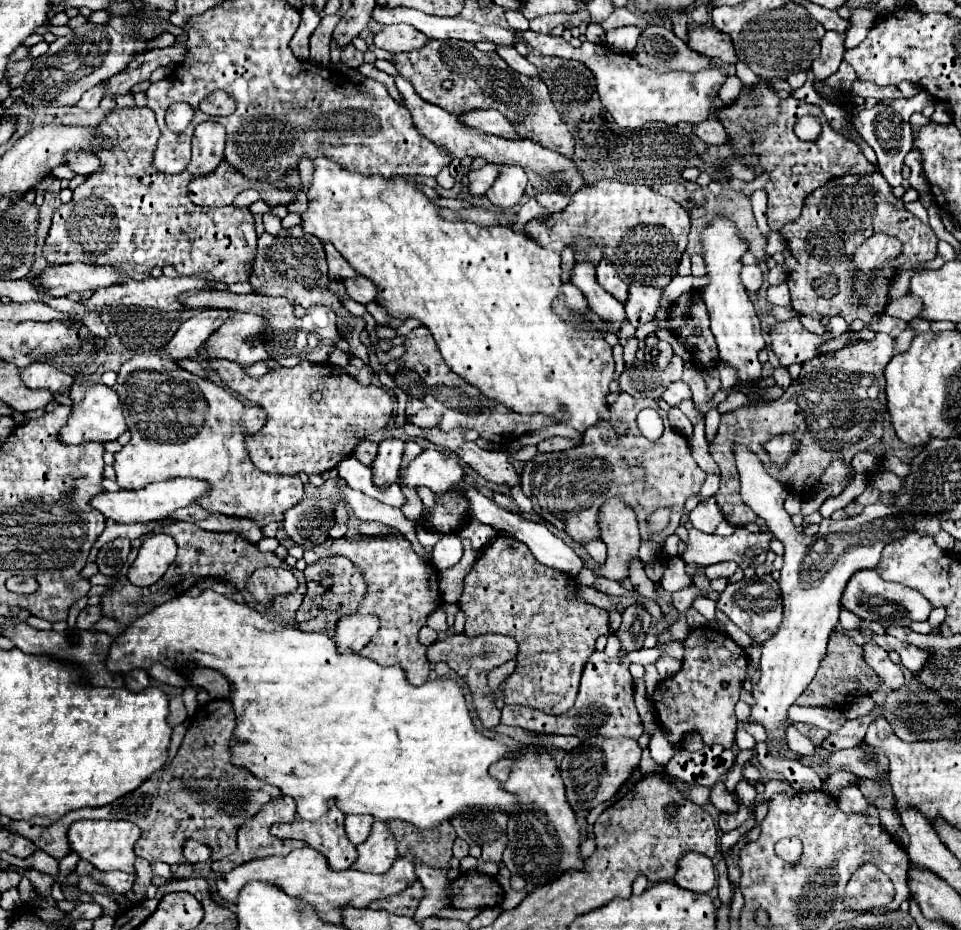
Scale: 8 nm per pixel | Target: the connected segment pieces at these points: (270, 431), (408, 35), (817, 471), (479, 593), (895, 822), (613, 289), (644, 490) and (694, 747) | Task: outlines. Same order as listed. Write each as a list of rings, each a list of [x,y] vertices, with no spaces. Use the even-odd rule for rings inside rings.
[[[220,361],[220,363],[210,363],[212,369],[220,375],[222,383],[228,385],[234,393],[244,395],[252,405],[260,405],[266,409],[270,415],[268,425],[258,431],[256,435],[246,435],[246,449],[252,459],[252,463],[264,471],[264,473],[274,473],[274,475],[296,475],[300,471],[312,475],[320,475],[324,471],[334,469],[342,459],[352,455],[354,447],[362,443],[368,435],[384,429],[392,417],[394,411],[394,399],[384,387],[376,385],[360,385],[354,377],[344,373],[340,367],[334,365],[316,365],[310,361],[300,361],[296,367],[280,367],[274,369],[268,375],[262,375],[258,379],[252,379],[244,373],[244,367],[236,367],[236,363]],[[312,393],[322,393],[320,403],[312,403],[310,395]]]
[[[392,25],[392,27],[384,27],[376,37],[374,37],[374,45],[380,49],[386,49],[390,53],[408,53],[414,49],[422,49],[430,39],[408,25]]]
[[[878,333],[872,341],[850,343],[840,351],[818,355],[804,363],[800,377],[792,381],[780,399],[746,405],[722,415],[718,435],[710,445],[710,455],[722,471],[720,489],[714,497],[730,525],[740,527],[756,519],[754,511],[740,497],[740,479],[732,453],[734,443],[750,447],[766,465],[768,473],[786,483],[790,493],[800,499],[808,499],[814,493],[814,485],[820,481],[832,459],[842,457],[844,461],[850,461],[856,453],[870,451],[882,443],[884,421],[888,417],[884,367],[892,359],[892,353],[894,339],[886,333]],[[782,433],[796,435],[800,441],[800,451],[798,455],[792,455],[784,469],[776,469],[770,465],[768,453],[762,449],[762,445],[770,437]]]
[[[498,533],[498,537],[484,549],[484,553],[476,559],[472,571],[466,575],[464,593],[458,601],[458,607],[466,615],[464,633],[470,637],[500,633],[510,635],[518,643],[516,669],[502,685],[506,705],[526,705],[552,715],[566,713],[574,705],[584,663],[588,661],[588,655],[594,653],[596,639],[600,635],[606,635],[610,629],[608,613],[604,609],[572,599],[570,593],[574,593],[574,579],[570,575],[538,563],[528,547],[524,547],[524,543],[502,533]]]
[[[880,809],[880,821],[888,833],[896,833],[900,829],[900,815],[896,809]]]
[[[604,257],[598,267],[596,267],[596,277],[598,277],[598,283],[604,291],[608,291],[614,299],[618,299],[620,303],[624,303],[624,299],[628,297],[628,285],[618,277],[616,269],[612,267],[612,263]]]
[[[620,393],[616,403],[610,407],[610,415],[610,423],[590,427],[578,447],[560,453],[542,453],[536,459],[528,461],[522,471],[522,491],[544,521],[552,523],[558,529],[564,529],[566,535],[578,545],[600,539],[598,511],[608,497],[620,495],[624,503],[634,509],[642,539],[664,543],[666,537],[676,531],[686,499],[700,493],[700,487],[706,481],[706,473],[690,455],[688,441],[668,425],[666,411],[660,409],[654,399],[636,399],[628,393]],[[646,407],[656,409],[664,419],[664,433],[658,441],[648,441],[636,425],[638,413]],[[618,417],[630,425],[630,435],[620,437],[614,433],[612,425]],[[660,507],[672,507],[672,519],[664,533],[652,535],[648,531],[646,517]]]
[[[686,733],[684,741],[682,741],[682,747],[688,749],[688,751],[698,751],[698,749],[704,747],[704,743],[702,743],[702,739],[700,739],[698,733]]]

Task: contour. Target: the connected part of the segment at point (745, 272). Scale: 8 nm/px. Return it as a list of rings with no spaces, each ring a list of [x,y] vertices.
[[[746,265],[740,271],[740,281],[748,291],[758,291],[762,285],[762,271],[758,265]]]

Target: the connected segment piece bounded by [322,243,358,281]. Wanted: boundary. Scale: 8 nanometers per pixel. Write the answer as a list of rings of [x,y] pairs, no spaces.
[[[322,243],[324,245],[324,253],[326,253],[326,261],[328,261],[328,275],[330,275],[330,279],[334,279],[334,281],[342,281],[344,277],[348,279],[348,277],[354,277],[354,275],[358,275],[350,265],[348,265],[348,261],[330,245],[330,243]]]

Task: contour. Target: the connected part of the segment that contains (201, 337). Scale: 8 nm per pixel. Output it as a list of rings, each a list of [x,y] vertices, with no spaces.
[[[204,309],[198,311],[192,319],[184,321],[172,341],[166,345],[166,353],[170,355],[172,361],[182,361],[182,359],[196,359],[198,349],[206,343],[208,335],[220,327],[228,319],[230,311],[220,311],[220,309]]]

